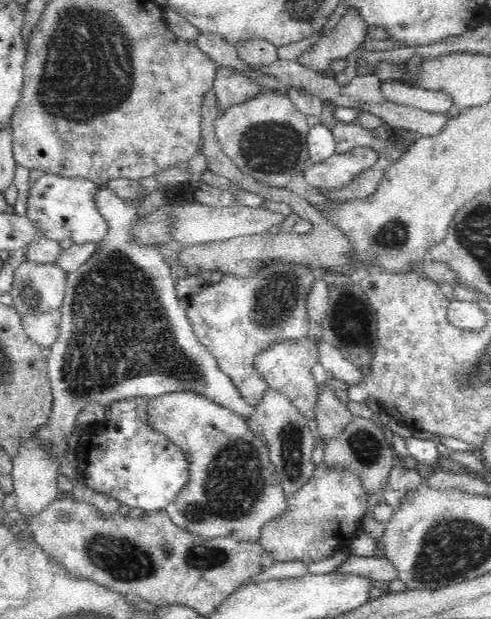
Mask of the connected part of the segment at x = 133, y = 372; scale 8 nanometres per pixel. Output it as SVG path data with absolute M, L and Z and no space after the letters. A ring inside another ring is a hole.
M107 187L97 191L95 204L108 223L108 230L105 237L98 242L93 257L81 265L80 269L68 274L60 310L60 332L46 358L53 411L48 422L36 428L36 442L46 451L50 451L50 455L58 459L58 465L61 465L65 457L63 451L69 447L67 437L75 432L83 436L78 429L77 419L92 404L109 407L121 399L154 398L171 392L193 391L246 420L253 417L254 408L243 399L233 380L221 371L213 354L197 339L192 330L185 304L175 293L170 263L157 247L135 242L133 223L137 219L137 209L140 205L123 202Z

